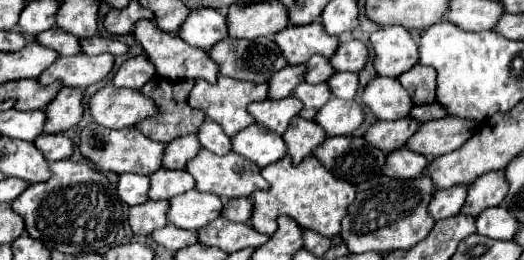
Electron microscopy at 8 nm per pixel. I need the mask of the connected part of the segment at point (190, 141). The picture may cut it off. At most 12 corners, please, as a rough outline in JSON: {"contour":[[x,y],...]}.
{"contour":[[194,133],[166,143],[162,165],[184,169],[200,151]]}

